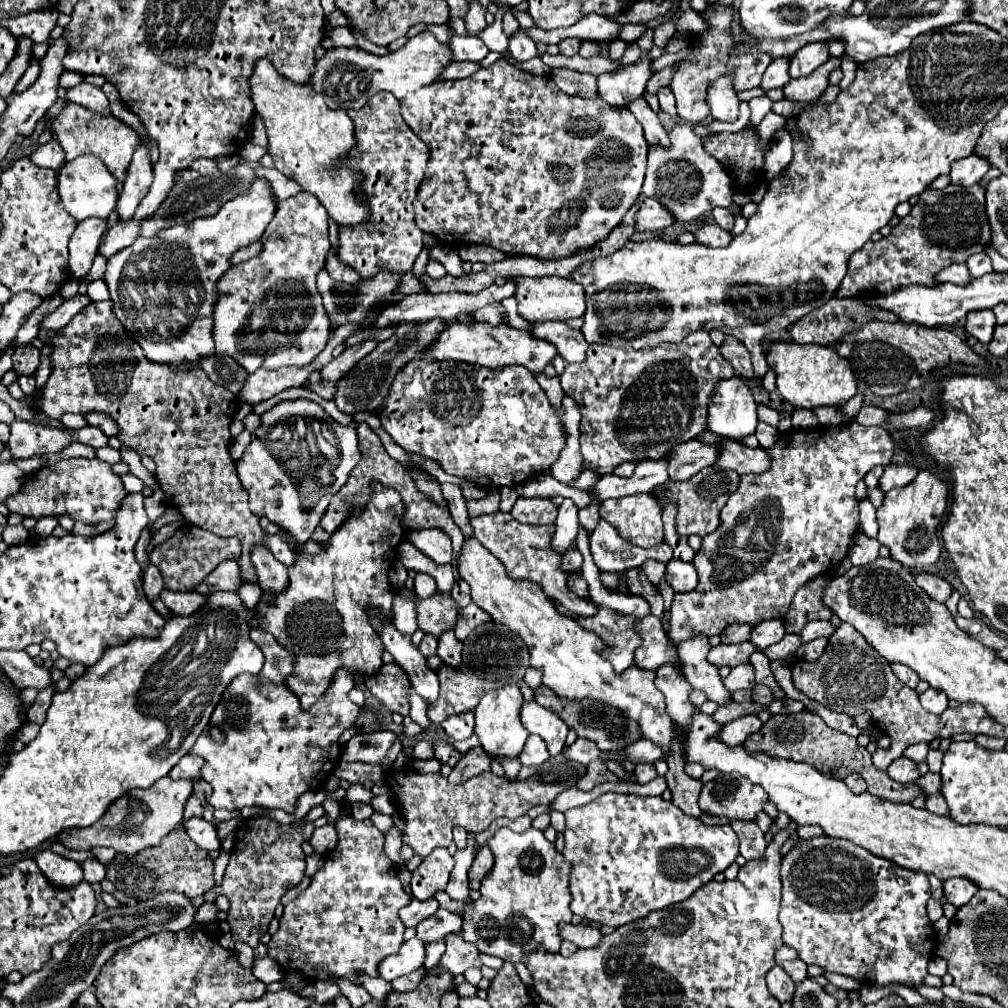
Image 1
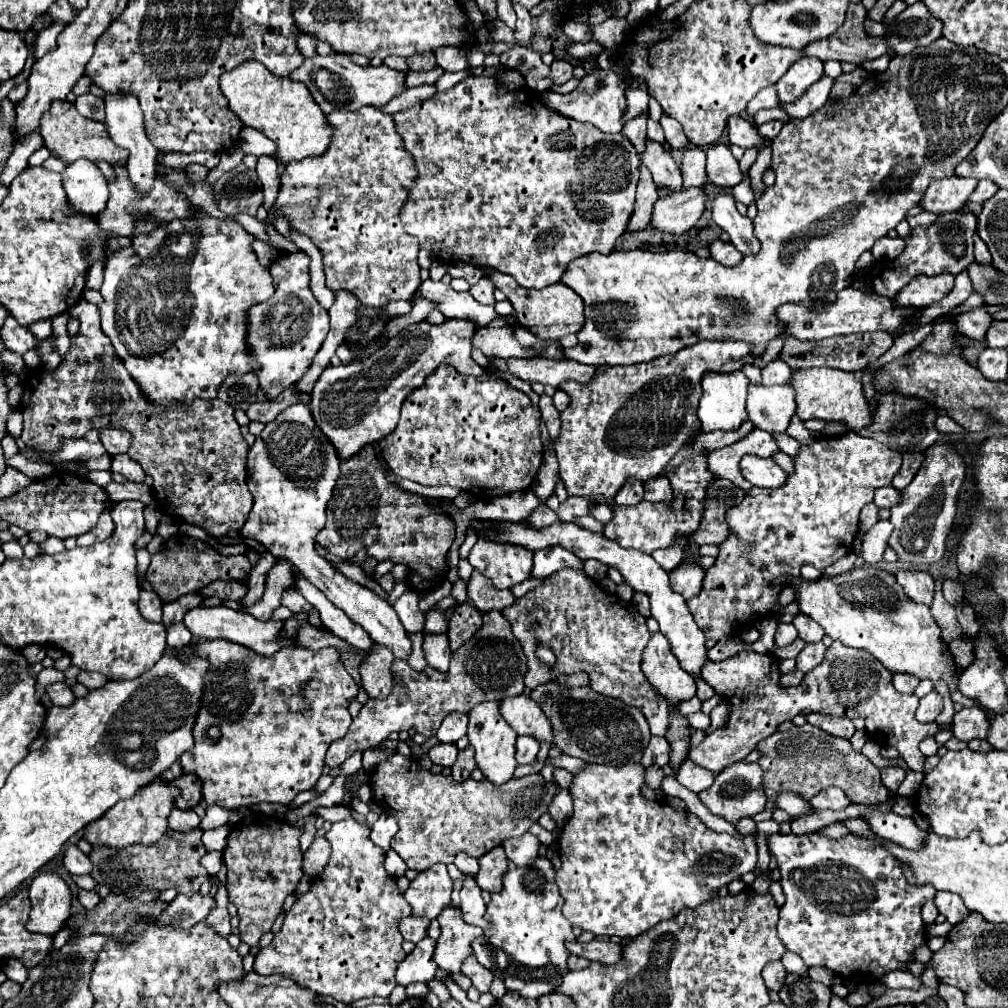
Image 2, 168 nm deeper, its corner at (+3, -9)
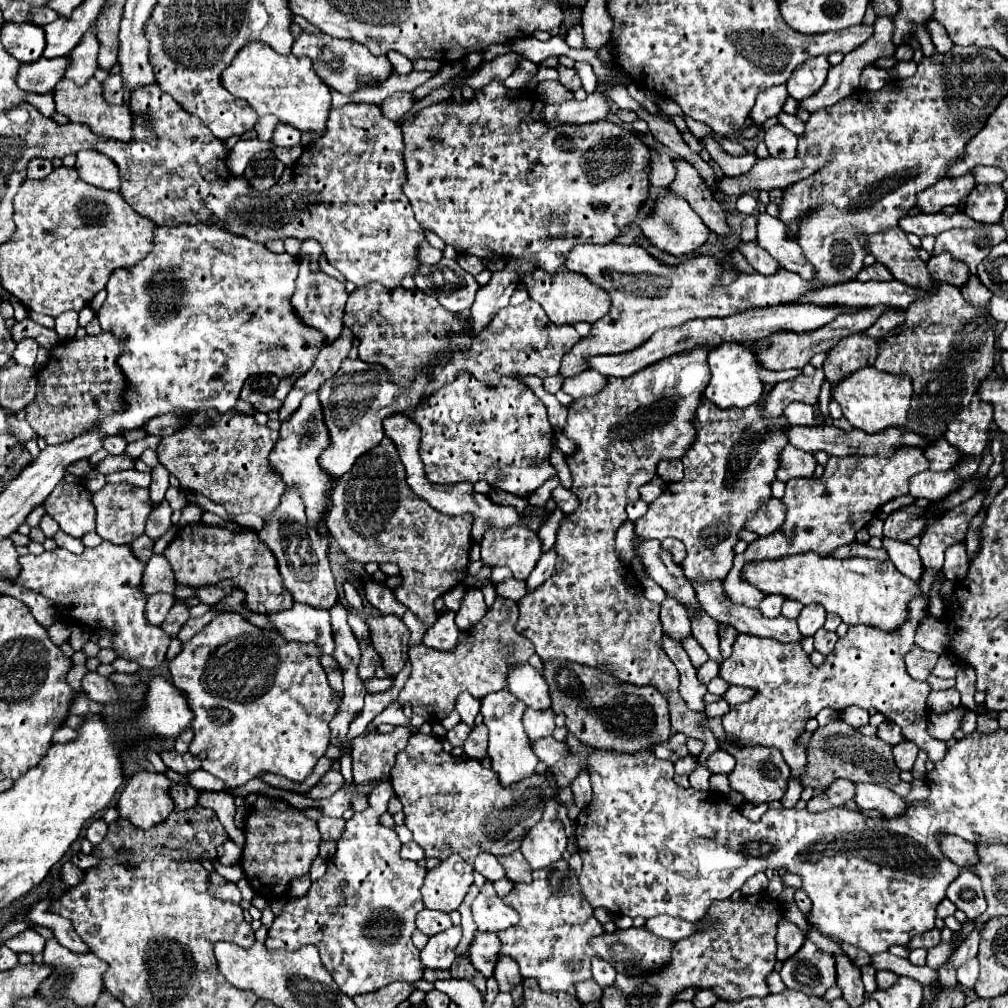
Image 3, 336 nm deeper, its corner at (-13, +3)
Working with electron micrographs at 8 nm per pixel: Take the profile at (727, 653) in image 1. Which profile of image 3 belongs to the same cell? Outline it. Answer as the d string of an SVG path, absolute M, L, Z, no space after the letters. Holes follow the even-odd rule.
M976 493L972 499L968 499L966 503L950 509L944 513L944 519L940 519L940 523L932 523L932 527L928 527L928 531L922 531L922 543L918 547L920 559L924 563L924 575L918 581L920 587L920 595L912 599L912 603L908 603L908 623L904 623L904 627L900 627L900 631L876 631L876 627L850 627L848 633L844 637L838 639L834 651L826 657L826 661L820 667L814 667L808 659L808 653L802 651L800 643L780 643L776 639L764 639L764 637L754 637L754 635L744 635L740 633L736 637L734 643L734 651L732 657L726 659L720 667L720 677L724 681L728 681L730 685L746 685L746 687L754 687L758 693L754 695L754 699L750 699L748 703L742 705L732 705L730 711L722 717L722 725L726 729L726 733L734 733L736 737L744 739L742 743L746 743L746 747L752 745L770 745L782 751L786 763L792 769L790 775L790 785L784 793L784 797L780 799L782 807L794 807L800 799L802 793L802 783L800 783L800 775L804 775L806 771L806 747L798 745L796 739L804 733L806 729L806 721L816 717L822 709L830 707L836 711L844 711L846 707L862 707L862 709L870 709L876 707L886 719L894 721L900 729L904 739L916 743L930 761L936 763L944 758L947 751L947 744L934 737L928 735L926 731L926 723L928 723L928 711L926 711L926 697L930 693L930 687L926 681L914 681L904 665L904 655L910 651L910 647L914 645L914 633L924 617L924 607L928 607L930 603L930 589L932 583L938 579L942 565L944 565L944 551L948 547L952 547L952 543L964 543L968 527L970 527L970 519L982 509L982 503L986 499L986 493Z

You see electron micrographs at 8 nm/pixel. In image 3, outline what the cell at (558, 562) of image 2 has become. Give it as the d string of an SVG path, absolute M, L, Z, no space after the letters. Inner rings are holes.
M556 549L544 553L538 561L538 565L534 567L534 571L530 573L530 577L526 579L526 589L528 593L534 591L536 587L540 587L552 573L554 573L554 563L556 563Z

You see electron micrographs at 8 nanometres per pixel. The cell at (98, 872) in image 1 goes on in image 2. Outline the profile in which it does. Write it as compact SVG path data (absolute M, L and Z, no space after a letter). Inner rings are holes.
M68 845L64 853L64 865L72 875L90 875L92 873L92 861L76 845Z

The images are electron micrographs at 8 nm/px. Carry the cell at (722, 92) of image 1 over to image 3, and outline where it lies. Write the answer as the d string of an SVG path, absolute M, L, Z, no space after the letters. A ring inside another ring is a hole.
M782 125L770 127L764 133L764 143L766 143L766 147L768 147L772 157L778 157L778 159L796 157L798 137L792 131L788 131L786 127L782 127Z

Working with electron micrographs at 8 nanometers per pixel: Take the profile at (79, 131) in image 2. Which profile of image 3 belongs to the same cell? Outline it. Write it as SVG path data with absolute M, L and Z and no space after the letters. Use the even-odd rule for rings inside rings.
M60 79L60 83L54 89L54 101L56 101L56 111L66 115L72 123L86 123L96 135L118 139L118 141L128 141L132 139L132 115L130 107L126 103L122 105L110 105L106 103L102 95L102 87L98 79L88 79L86 85L76 85L70 79Z

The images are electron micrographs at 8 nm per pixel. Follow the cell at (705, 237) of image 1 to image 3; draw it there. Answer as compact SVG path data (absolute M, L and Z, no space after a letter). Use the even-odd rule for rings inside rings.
M740 243L740 253L748 259L748 263L762 275L776 275L776 271L780 271L780 265L776 263L776 259L772 259L772 255L768 255L768 251L764 251L762 247L758 247L758 243Z

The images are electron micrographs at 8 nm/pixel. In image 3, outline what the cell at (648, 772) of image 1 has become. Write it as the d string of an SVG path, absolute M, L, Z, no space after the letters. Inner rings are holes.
M688 755L688 757L684 757L684 759L678 759L678 761L674 763L674 767L676 767L676 773L678 773L678 775L690 775L690 773L696 769L696 759L694 759L692 755Z

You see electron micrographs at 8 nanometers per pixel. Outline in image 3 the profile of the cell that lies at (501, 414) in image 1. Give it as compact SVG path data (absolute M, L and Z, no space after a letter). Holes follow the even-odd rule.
M464 373L456 381L444 385L438 393L430 395L412 413L412 419L422 429L420 457L426 465L426 475L432 483L460 483L460 481L486 481L490 487L518 495L526 499L544 481L556 477L556 469L550 465L550 449L554 443L554 431L548 423L544 403L518 379L502 379L496 389L486 387L472 375Z

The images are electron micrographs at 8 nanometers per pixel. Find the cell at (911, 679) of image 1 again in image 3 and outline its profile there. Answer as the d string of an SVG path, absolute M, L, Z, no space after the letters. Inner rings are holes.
M914 645L914 647L906 653L904 661L906 661L906 669L908 669L910 677L924 681L924 679L932 673L932 669L934 669L934 665L936 665L938 653L930 653L930 651L924 651L924 649L920 649L920 647Z

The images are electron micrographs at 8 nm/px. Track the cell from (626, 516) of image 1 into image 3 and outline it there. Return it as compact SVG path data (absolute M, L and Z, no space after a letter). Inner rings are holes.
M702 399L702 403L696 409L692 425L698 425L696 439L684 453L682 481L666 485L662 495L654 503L650 503L648 513L634 523L634 529L644 539L652 537L680 539L686 545L686 559L682 567L688 579L698 581L724 579L732 569L734 547L740 541L738 533L744 529L746 521L752 519L752 515L756 515L756 511L764 507L768 499L772 499L770 485L776 479L780 451L788 445L784 427L790 427L790 423L784 419L784 415L776 419L776 423L764 423L764 419L760 419L760 403L756 403L756 407L746 407L744 411L736 411L736 407L732 407L732 411L720 411L720 407L708 403L708 399Z

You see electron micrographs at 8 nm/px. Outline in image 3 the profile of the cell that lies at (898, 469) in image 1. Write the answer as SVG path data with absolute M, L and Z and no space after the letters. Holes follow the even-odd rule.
M944 437L930 443L924 449L924 453L930 461L932 471L948 471L948 469L956 467L956 459L960 459L960 455L956 455L956 447L948 445L948 441Z

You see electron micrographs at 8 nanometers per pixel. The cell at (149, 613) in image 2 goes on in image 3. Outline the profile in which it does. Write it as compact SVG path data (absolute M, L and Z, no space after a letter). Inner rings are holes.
M154 593L148 597L146 603L146 611L144 615L148 615L150 623L160 625L164 621L164 617L168 615L168 609L174 605L174 595L166 595L166 593Z

